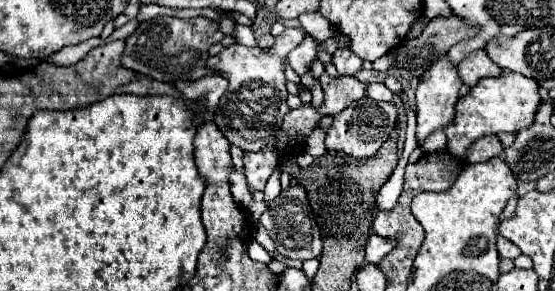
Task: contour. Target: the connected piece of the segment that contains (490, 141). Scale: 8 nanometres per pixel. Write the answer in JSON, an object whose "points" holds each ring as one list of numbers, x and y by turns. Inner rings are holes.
{"points":[[485,136,485,138,479,138,475,144,469,146,469,152,467,152,467,162,485,162,489,158,495,158,499,156,503,150,501,142,497,136]]}

